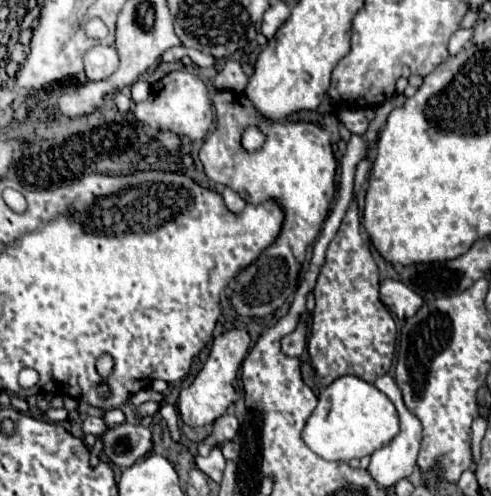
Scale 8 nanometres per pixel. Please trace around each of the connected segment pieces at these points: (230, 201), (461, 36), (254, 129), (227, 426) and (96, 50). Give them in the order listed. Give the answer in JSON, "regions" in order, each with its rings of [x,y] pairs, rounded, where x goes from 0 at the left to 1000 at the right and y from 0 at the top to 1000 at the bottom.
{"regions":[[[[458,379],[450,395],[454,395],[454,411],[458,411],[458,419],[462,419],[466,427],[487,431],[487,427],[499,419],[499,407],[491,403],[491,395],[487,395],[483,387],[475,387],[470,379]]],[[[955,56],[955,60],[931,60],[923,73],[919,73],[919,89],[914,89],[914,109],[919,113],[927,113],[935,101],[943,101],[943,93],[959,81],[959,73],[963,73],[963,60]]],[[[511,254],[511,258],[499,258],[495,262],[495,274],[491,274],[491,290],[495,290],[495,302],[503,306],[519,306],[536,294],[540,286],[540,274],[532,266],[527,254]]],[[[458,835],[458,839],[442,843],[438,855],[434,855],[434,871],[422,879],[422,887],[401,895],[401,911],[409,919],[422,919],[434,899],[446,899],[462,887],[475,887],[483,867],[487,867],[487,847],[475,835]]],[[[189,93],[173,109],[173,149],[181,161],[214,161],[242,137],[234,93]]]]}

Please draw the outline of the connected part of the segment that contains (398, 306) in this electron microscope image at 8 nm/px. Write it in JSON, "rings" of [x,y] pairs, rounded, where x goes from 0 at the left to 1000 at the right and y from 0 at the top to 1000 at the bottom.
{"rings":[[[813,565],[776,569],[776,609],[817,645],[845,637],[845,629],[862,617],[862,601]]]}

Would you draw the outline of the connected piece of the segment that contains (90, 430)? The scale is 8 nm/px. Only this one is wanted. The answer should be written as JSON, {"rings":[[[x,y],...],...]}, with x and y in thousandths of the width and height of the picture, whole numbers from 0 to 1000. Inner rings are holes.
{"rings":[[[173,839],[173,847],[169,847],[169,871],[173,875],[189,875],[202,883],[214,867],[218,867],[218,859],[202,839]]]}

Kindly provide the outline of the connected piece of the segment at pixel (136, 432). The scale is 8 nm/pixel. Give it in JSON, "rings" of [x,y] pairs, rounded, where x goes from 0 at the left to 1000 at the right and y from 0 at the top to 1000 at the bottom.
{"rings":[[[251,851],[234,863],[222,863],[206,887],[214,927],[246,948],[263,944],[312,907],[312,875],[291,855]]]}

